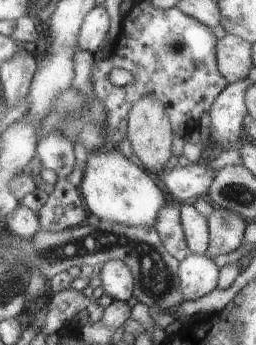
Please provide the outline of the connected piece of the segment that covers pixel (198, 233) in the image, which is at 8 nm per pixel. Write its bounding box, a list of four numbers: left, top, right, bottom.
[179,204,209,255]

